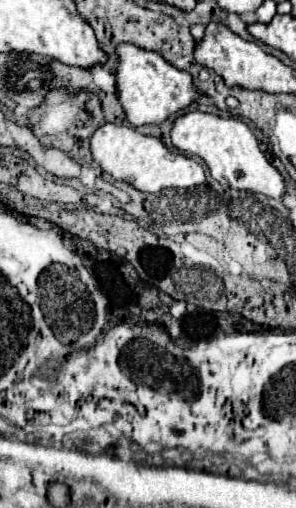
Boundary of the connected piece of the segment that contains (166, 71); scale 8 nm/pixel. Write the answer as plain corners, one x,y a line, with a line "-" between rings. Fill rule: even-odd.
119,45
115,49
119,61
115,69
117,79
117,99
127,115
127,121
131,125
149,125
149,123
161,123
169,115
185,109
195,99
197,89
193,87
193,77
187,71
179,71
173,65
169,65
159,53
145,51
137,45

